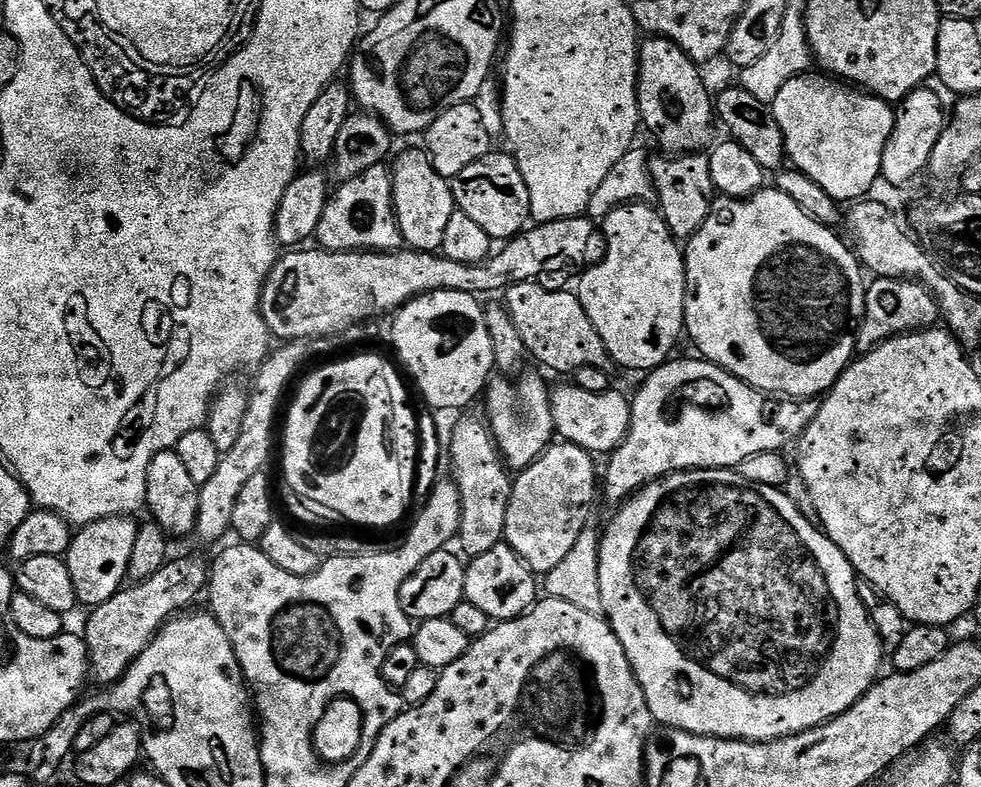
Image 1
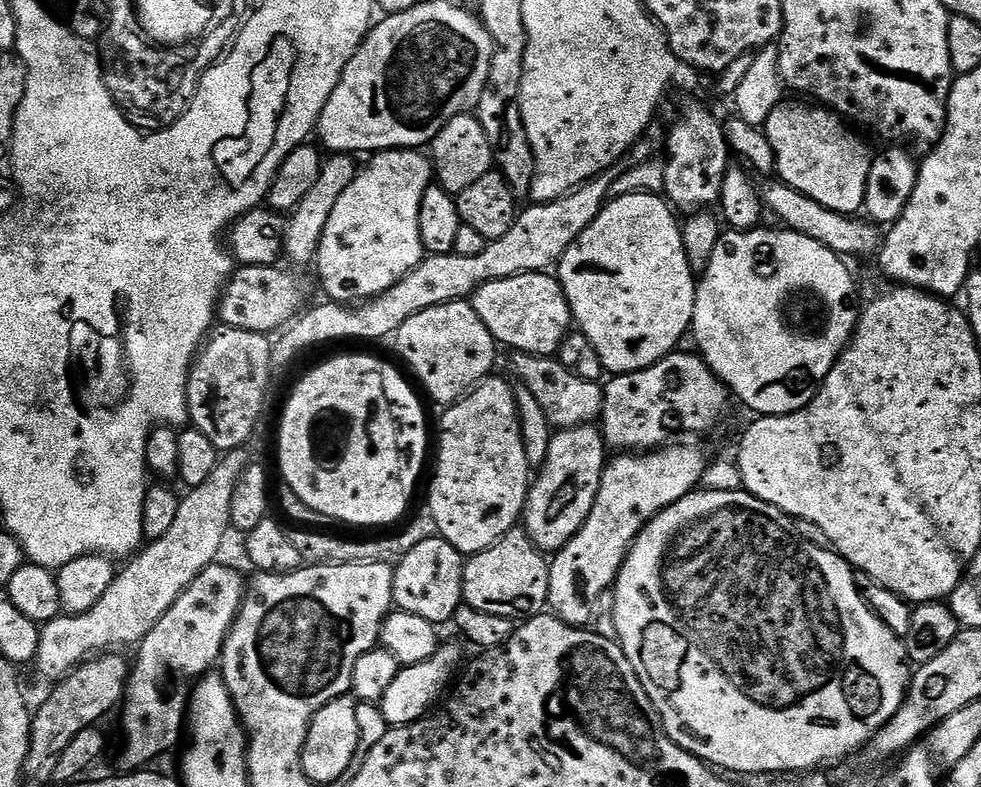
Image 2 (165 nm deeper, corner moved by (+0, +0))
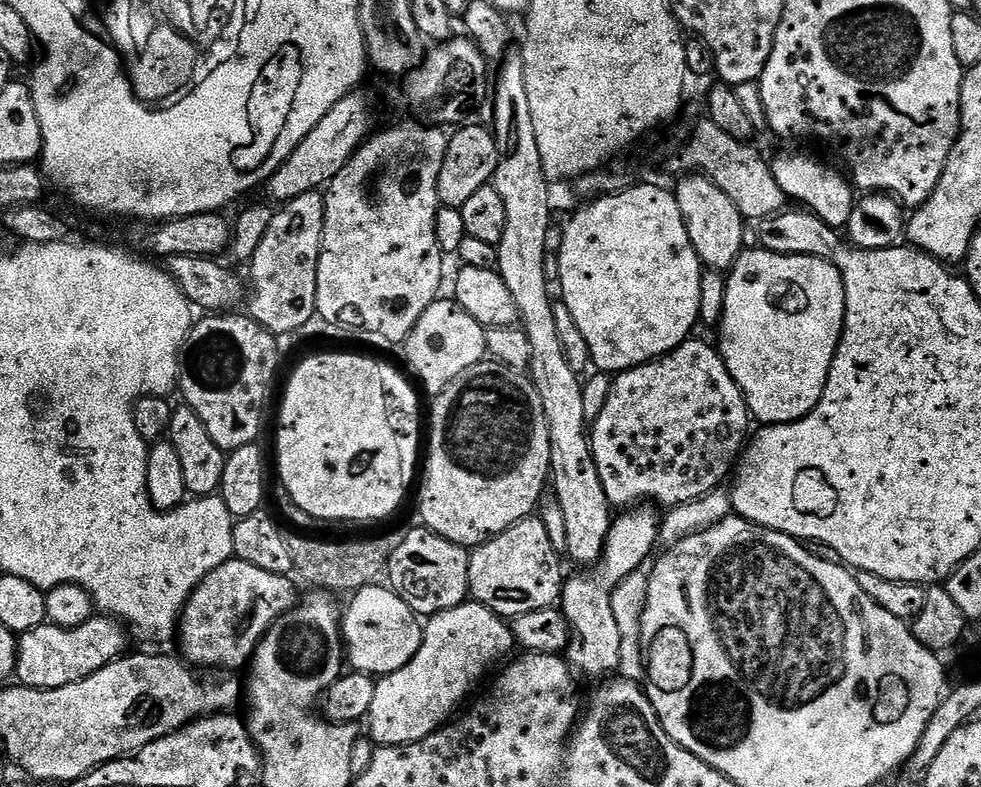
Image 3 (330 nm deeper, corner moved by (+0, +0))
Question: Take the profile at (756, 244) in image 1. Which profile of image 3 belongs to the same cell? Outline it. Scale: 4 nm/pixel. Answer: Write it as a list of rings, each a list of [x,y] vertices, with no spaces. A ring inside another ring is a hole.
[[[752,246],[741,252],[727,269],[726,279],[726,298],[718,325],[718,351],[726,370],[742,390],[749,413],[755,419],[757,416],[764,426],[802,419],[822,398],[844,332],[846,298],[840,271],[822,256],[787,256]]]

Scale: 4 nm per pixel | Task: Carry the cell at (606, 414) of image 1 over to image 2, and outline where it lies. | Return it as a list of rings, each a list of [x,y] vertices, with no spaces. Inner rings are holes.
[[[516,354],[511,357],[512,368],[516,371],[516,380],[538,398],[542,410],[546,410],[546,418],[553,429],[577,428],[583,424],[595,425],[601,419],[604,410],[604,389],[597,381],[578,378],[578,374],[570,374],[559,359],[551,356],[526,356]]]

